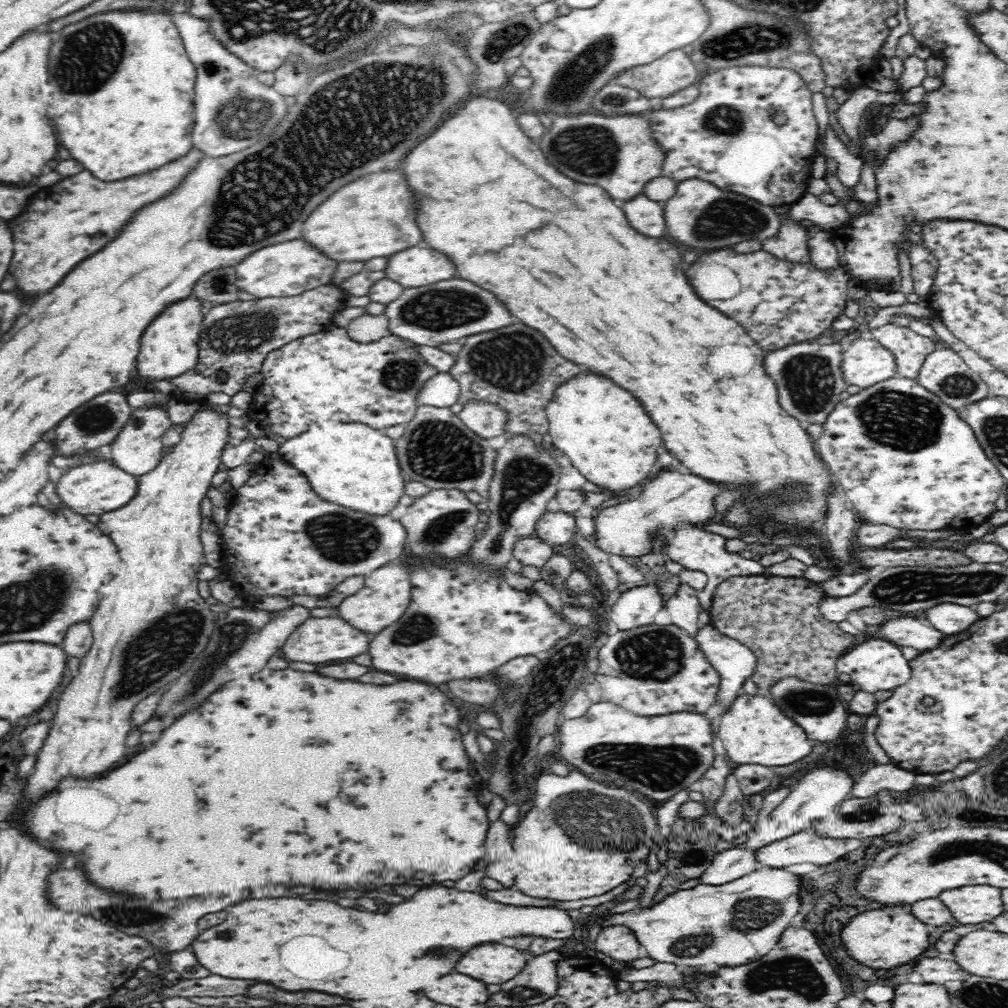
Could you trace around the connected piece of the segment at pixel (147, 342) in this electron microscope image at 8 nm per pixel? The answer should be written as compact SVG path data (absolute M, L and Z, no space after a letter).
M188 298L174 308L167 308L157 320L150 324L142 336L136 372L150 389L153 383L170 381L192 370L199 360L199 340L202 332L202 303L197 298Z

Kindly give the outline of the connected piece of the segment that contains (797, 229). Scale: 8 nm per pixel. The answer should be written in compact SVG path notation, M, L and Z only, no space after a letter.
M782 212L780 230L762 241L762 250L766 250L781 260L806 264L811 260L808 241L812 228L809 224L793 220L791 212Z

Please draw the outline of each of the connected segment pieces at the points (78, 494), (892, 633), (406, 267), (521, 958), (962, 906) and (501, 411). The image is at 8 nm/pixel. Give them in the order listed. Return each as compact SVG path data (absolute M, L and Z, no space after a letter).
M104 459L70 468L59 478L56 490L63 506L83 515L96 514L100 517L125 507L137 495L138 484L136 475L122 470L112 460Z
M898 618L898 620L888 620L888 624L884 624L884 626L878 626L876 629L878 630L878 638L886 638L887 641L892 641L899 646L910 646L910 648L916 648L916 650L920 650L922 652L922 648L924 650L931 650L932 648L936 648L947 635L943 632L938 632L936 628L928 628L928 626L924 626L922 622L918 622L918 620L914 620L914 618Z
M408 248L390 258L390 268L386 271L388 279L395 280L404 288L426 286L440 280L458 278L456 266L448 254L434 248Z
M486 942L470 948L458 960L458 972L484 980L488 984L502 984L514 978L526 966L528 956L511 944Z
M990 885L966 886L942 892L940 900L954 910L958 922L978 924L1002 914L1002 890Z
M470 399L462 402L462 410L457 414L472 431L485 439L508 435L509 412L499 404L484 399Z

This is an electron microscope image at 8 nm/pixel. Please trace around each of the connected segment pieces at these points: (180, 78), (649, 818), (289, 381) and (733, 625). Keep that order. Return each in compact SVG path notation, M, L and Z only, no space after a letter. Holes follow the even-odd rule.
M145 10L132 12L108 12L108 14L100 14L94 18L88 18L84 22L76 22L63 28L59 37L55 37L48 56L50 66L50 80L48 80L48 96L50 96L50 104L48 104L48 112L50 112L50 120L56 128L58 140L60 144L70 152L70 156L78 162L82 162L82 168L92 172L96 178L104 180L104 182L116 182L116 180L124 180L130 176L142 176L148 172L154 172L158 168L162 168L164 164L182 158L190 146L192 146L192 120L190 120L190 112L192 112L192 94L194 94L194 76L196 70L194 65L190 64L188 56L186 56L182 39L178 31L174 28L171 21L171 15L162 13L148 13Z
M542 772L536 780L534 806L513 826L508 858L514 866L514 884L520 892L534 898L582 900L602 896L628 880L634 868L647 858L650 850L646 846L655 844L652 838L659 831L656 819L652 810L630 791L616 790L616 786L580 776L578 772L564 776ZM638 844L646 846L640 846L638 852L626 852Z
M332 325L320 332L291 340L266 356L261 370L262 381L254 391L260 412L251 414L247 410L246 416L254 420L264 434L278 434L286 439L314 426L345 421L358 421L381 430L396 424L405 426L413 420L418 410L418 396L426 382L438 373L438 369L422 357L420 345L413 340L390 332L375 341L359 341L350 336L348 327Z
M772 575L729 576L712 591L710 625L728 638L737 640L757 656L757 668L751 677L763 696L770 696L777 683L795 679L809 684L833 685L838 677L837 660L856 644L854 635L843 632L838 623L822 615L821 604L828 598L822 584L802 576L784 577Z

